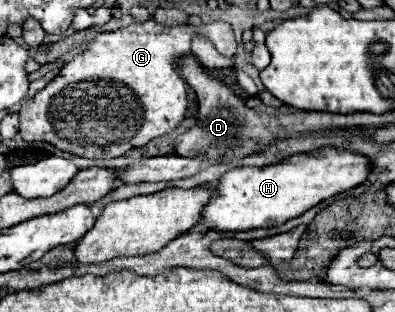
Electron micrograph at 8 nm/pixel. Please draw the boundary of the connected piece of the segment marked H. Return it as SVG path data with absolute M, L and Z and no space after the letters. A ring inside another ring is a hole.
M319 148L307 154L307 162L279 162L263 168L233 168L215 186L217 196L203 210L201 224L211 224L221 232L239 232L249 228L281 226L291 218L301 216L309 208L335 194L347 192L367 180L373 160L355 152L339 148Z

